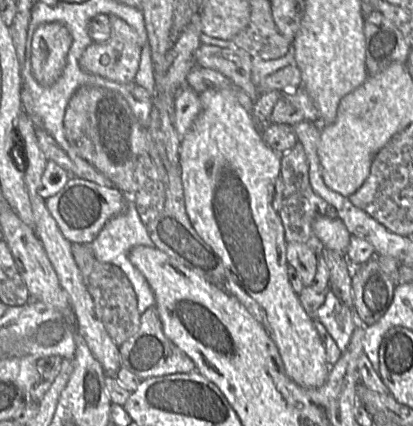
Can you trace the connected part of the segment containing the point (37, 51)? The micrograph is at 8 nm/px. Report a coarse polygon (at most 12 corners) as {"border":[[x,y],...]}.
{"border":[[42,23],[31,41],[41,86],[59,79],[71,44],[62,23]]}

